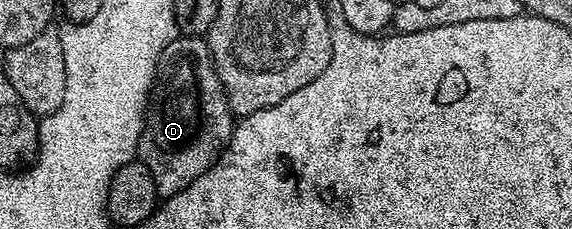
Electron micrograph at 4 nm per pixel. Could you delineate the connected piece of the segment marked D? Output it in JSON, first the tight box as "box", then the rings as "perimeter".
{"box":[137,35,233,198],"perimeter":[[[176,35],[161,50],[161,58],[155,64],[149,111],[137,149],[137,158],[153,174],[156,193],[166,198],[201,178],[229,142],[232,127],[233,113],[227,106],[206,39]]]}

